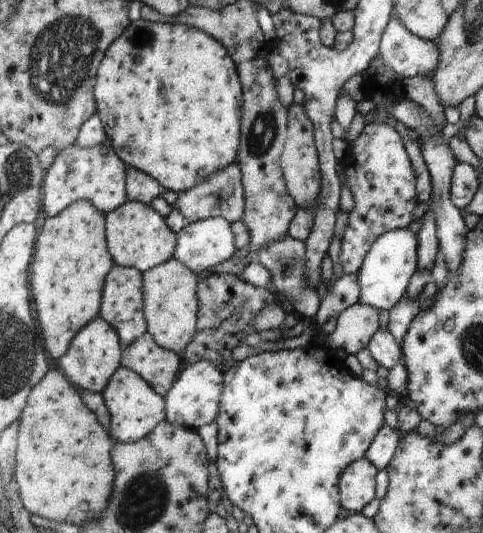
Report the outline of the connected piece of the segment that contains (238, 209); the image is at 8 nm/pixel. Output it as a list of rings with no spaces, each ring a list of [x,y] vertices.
[[[237,163],[226,166],[226,168],[210,174],[209,177],[201,185],[194,186],[193,189],[180,193],[179,198],[175,202],[175,207],[182,212],[189,223],[210,217],[222,217],[230,222],[241,220],[244,214],[245,200],[241,181],[242,171],[238,168]]]

